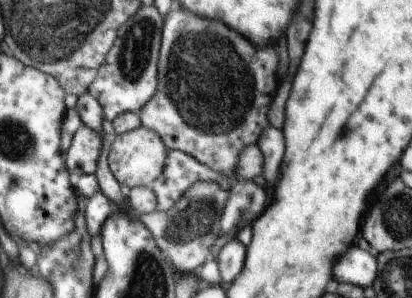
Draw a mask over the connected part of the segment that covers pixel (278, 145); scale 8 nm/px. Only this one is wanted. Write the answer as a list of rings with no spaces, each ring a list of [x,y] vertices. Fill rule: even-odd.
[[[268,126],[260,134],[256,145],[264,155],[264,179],[274,183],[278,179],[278,169],[284,157],[284,133]]]

